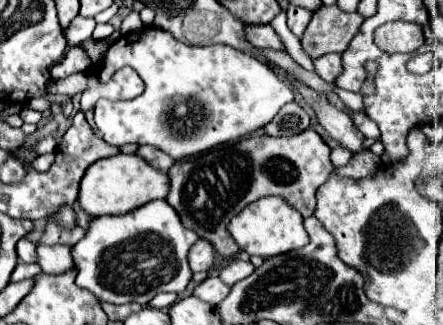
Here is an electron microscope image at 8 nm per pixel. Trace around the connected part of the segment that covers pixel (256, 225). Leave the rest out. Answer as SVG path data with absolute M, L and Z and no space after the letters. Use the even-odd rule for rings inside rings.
M276 195L262 197L250 205L246 205L232 221L228 223L228 233L240 247L240 251L246 251L248 255L260 255L260 257L274 257L292 249L298 249L300 245L306 245L308 237L302 227L302 215L292 209L288 201Z

